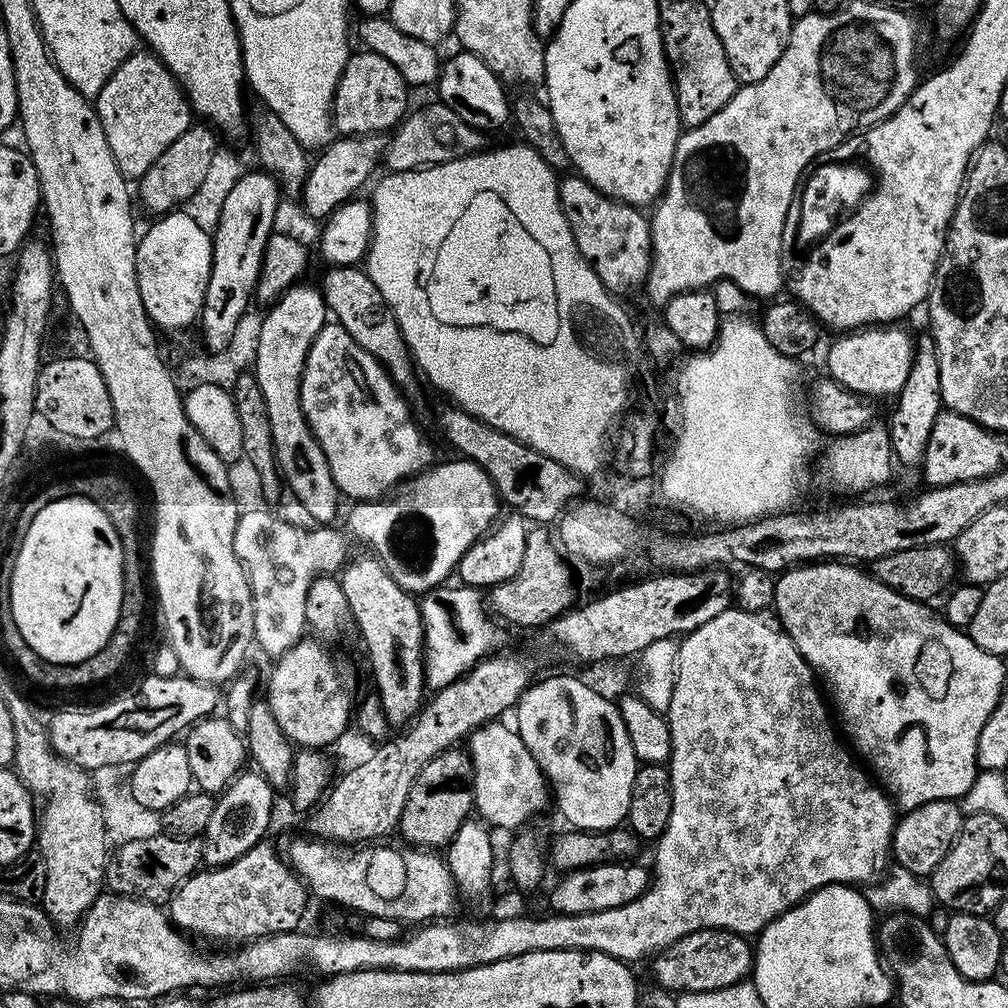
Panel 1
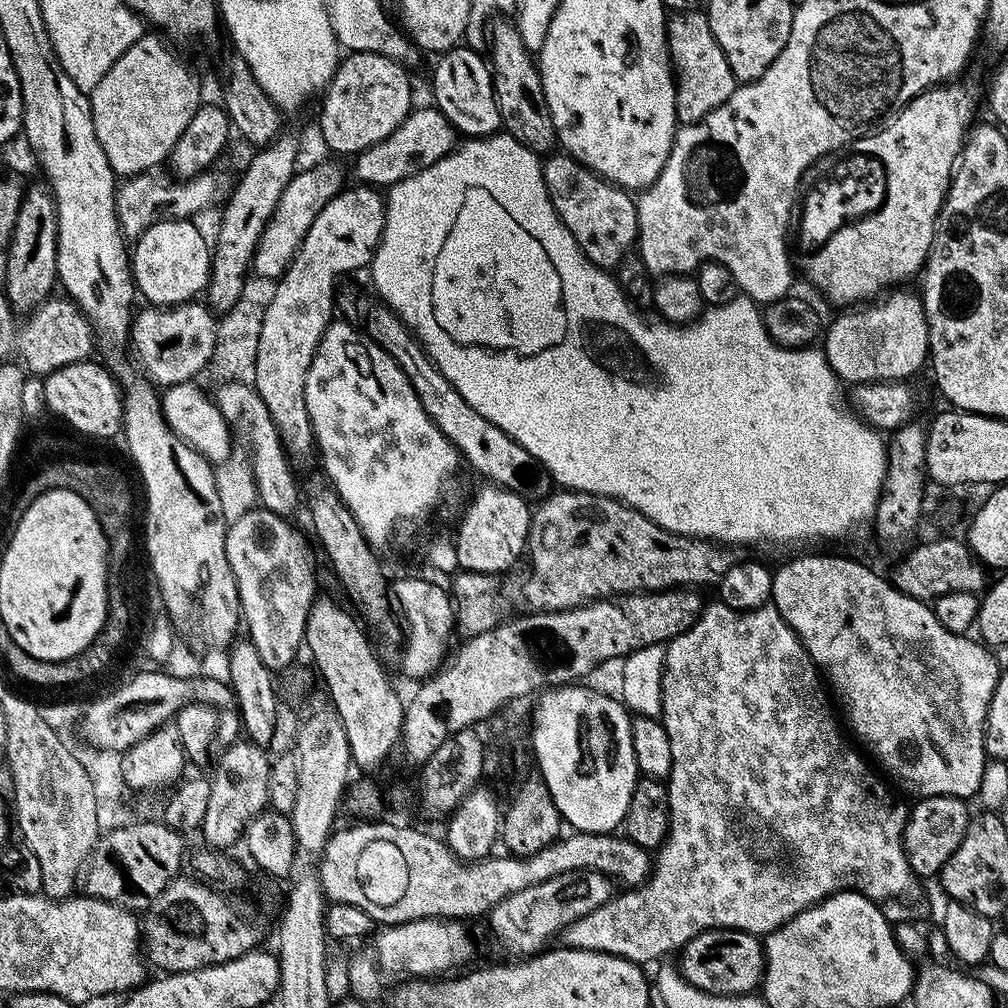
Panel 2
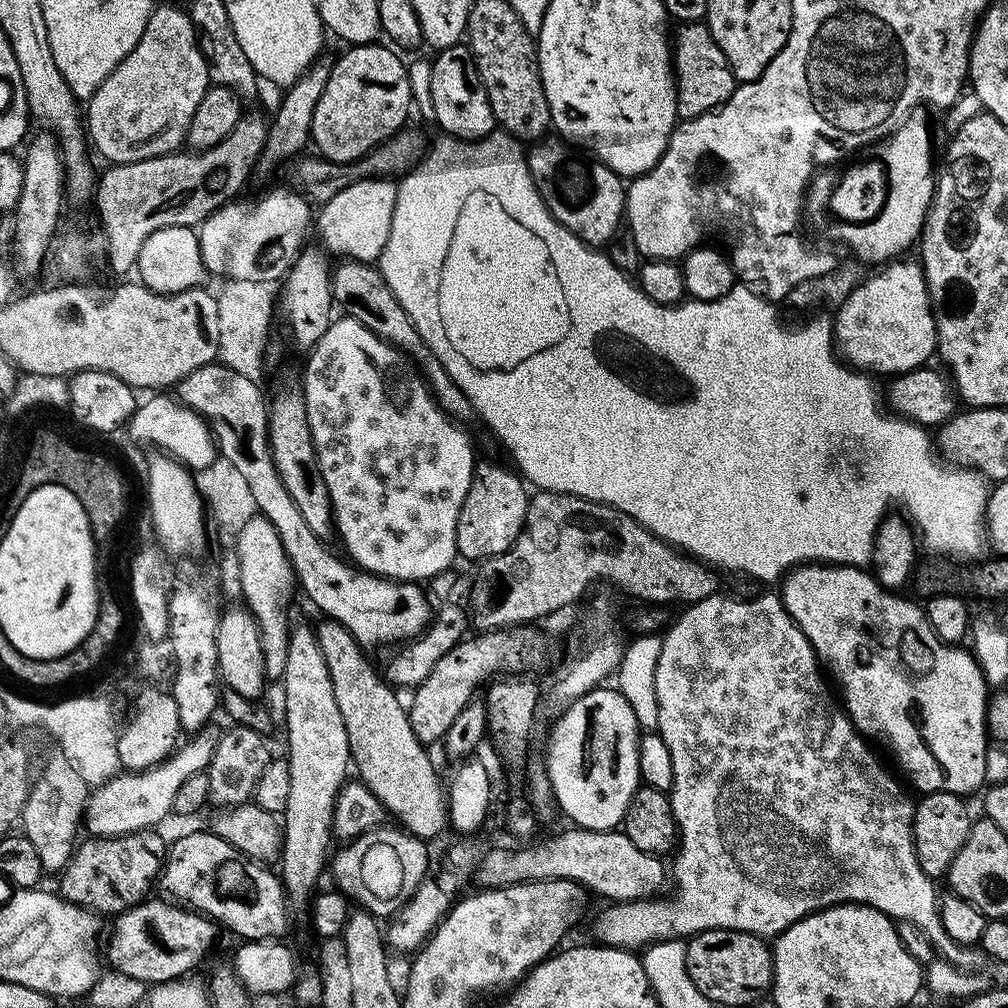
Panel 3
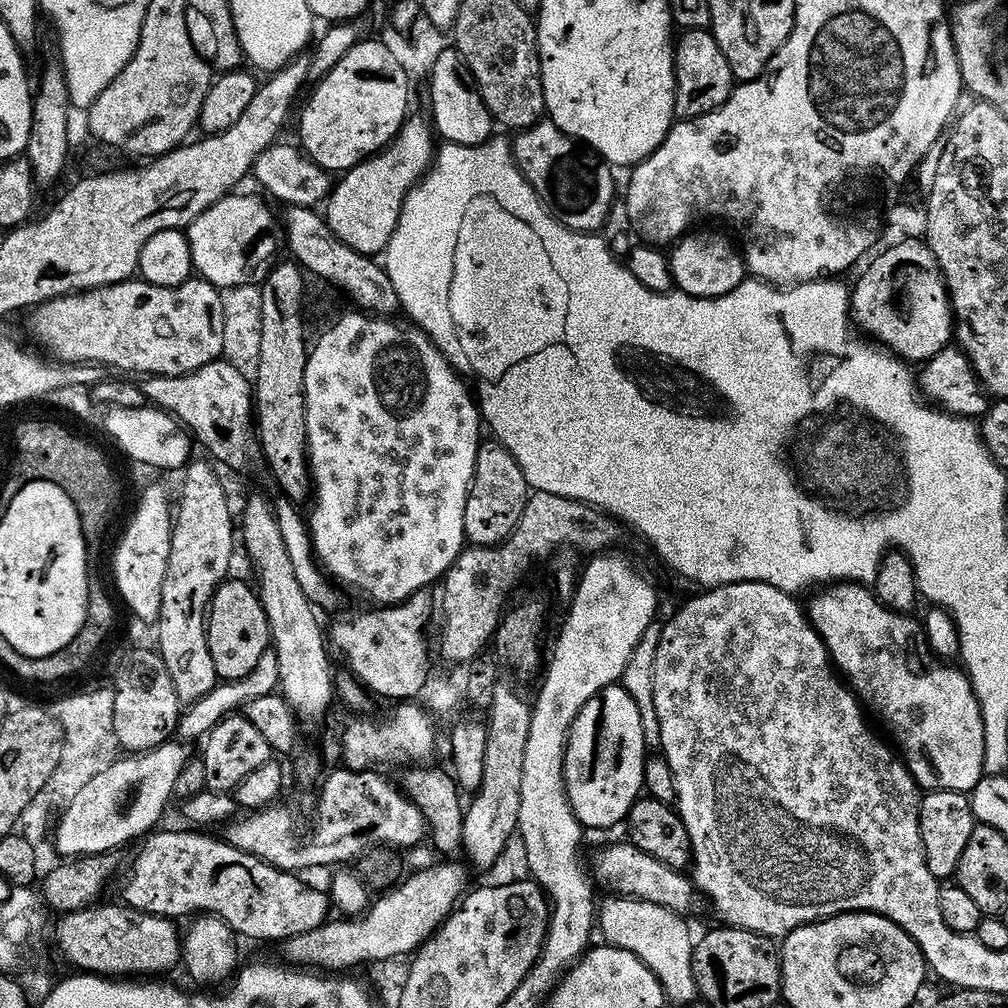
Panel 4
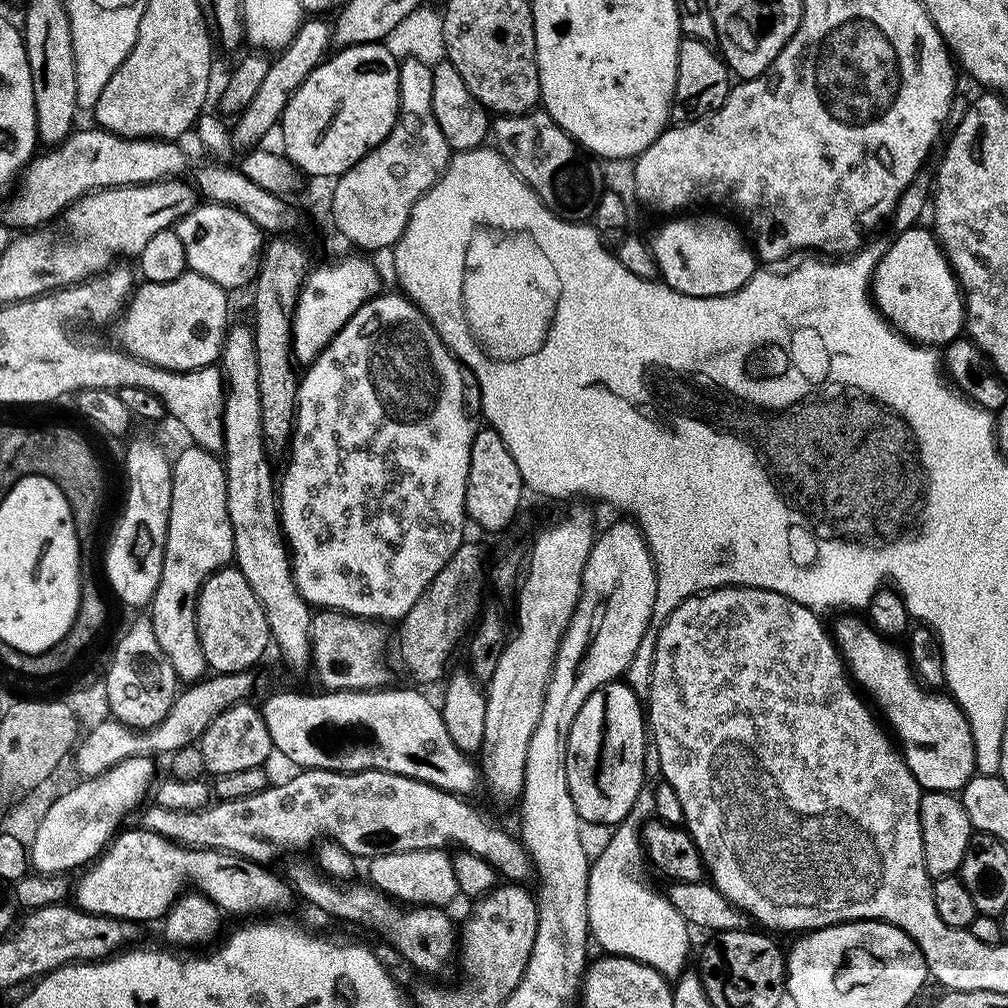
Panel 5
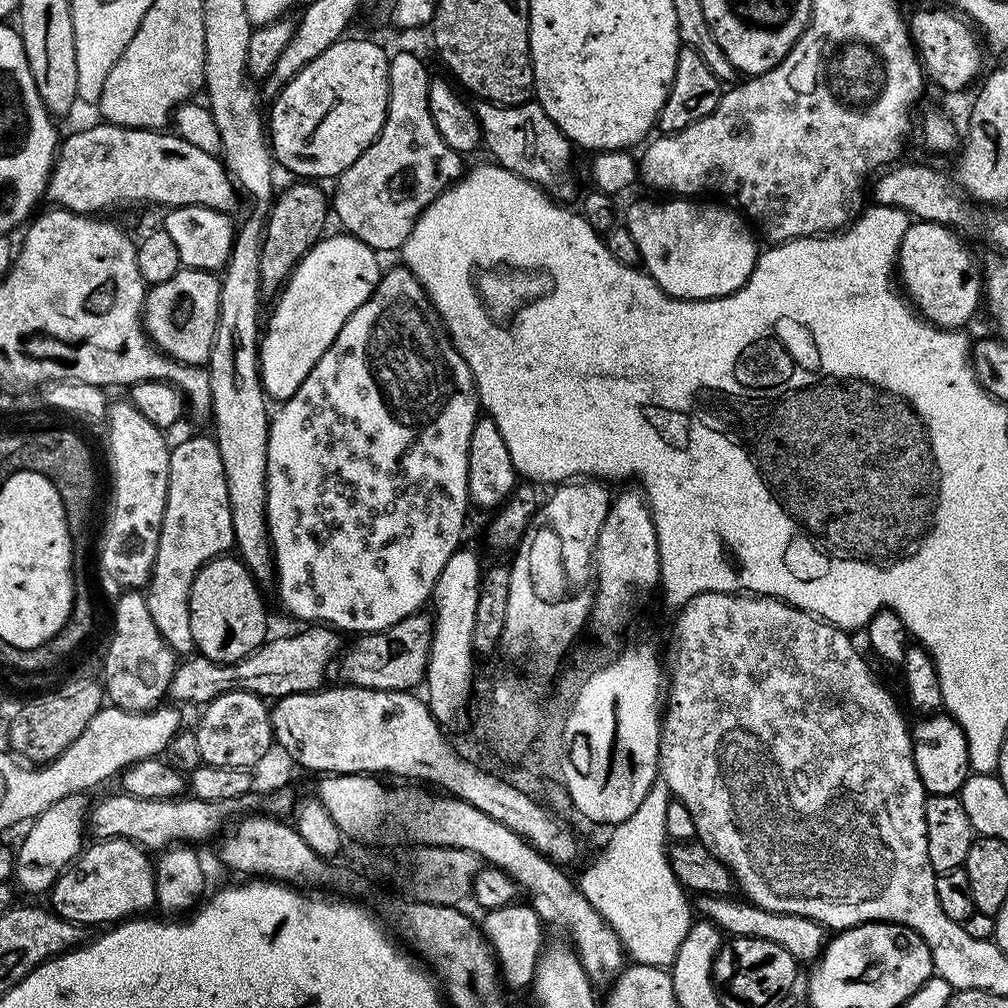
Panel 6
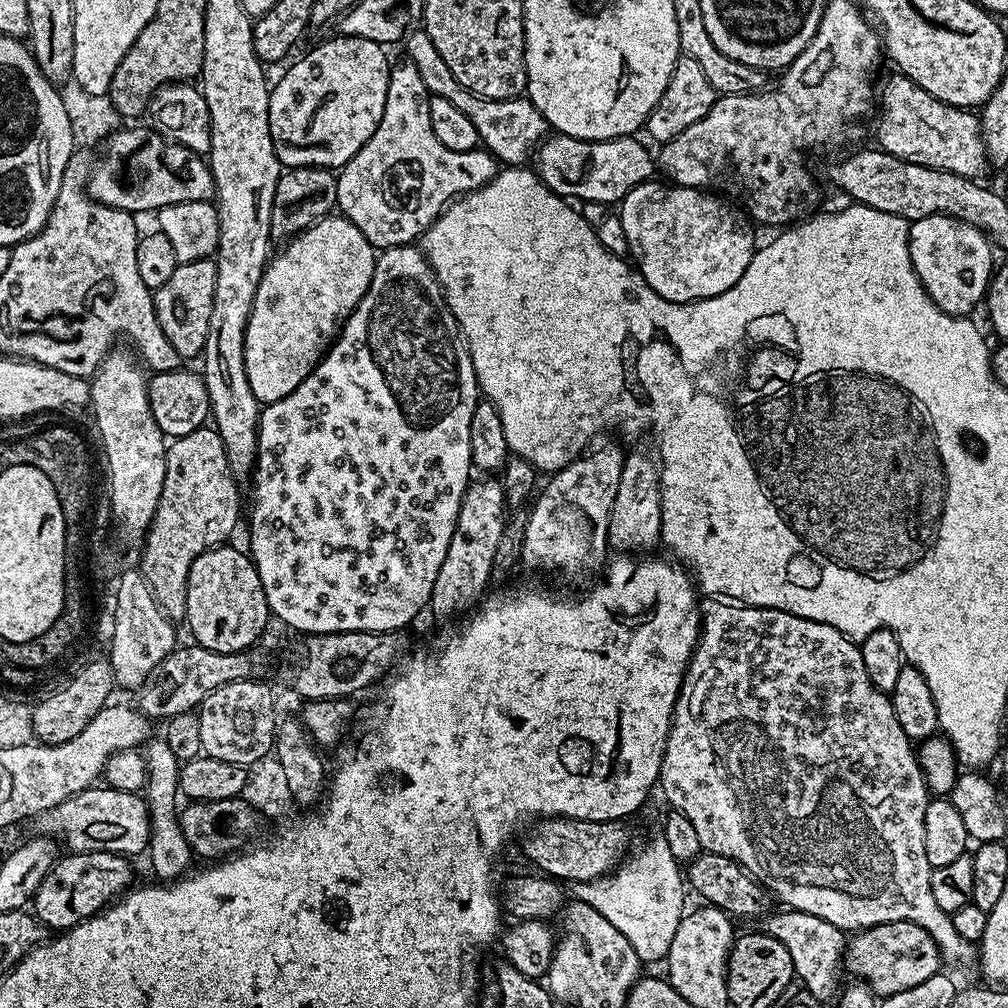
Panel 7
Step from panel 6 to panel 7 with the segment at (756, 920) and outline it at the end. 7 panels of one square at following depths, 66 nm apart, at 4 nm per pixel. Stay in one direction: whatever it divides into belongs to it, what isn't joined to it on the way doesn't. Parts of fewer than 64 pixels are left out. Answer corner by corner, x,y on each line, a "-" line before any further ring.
791,910
773,911
759,921
758,928
759,931
770,934
770,938
778,938
778,942
782,942
782,946
786,946
786,950
790,954
790,962
796,971
795,979
799,983
801,980
808,987
808,992
814,999
828,1000
832,995
833,997
837,995
838,987
836,988
836,983
840,980
840,968
842,972
842,961
846,956
845,929
826,922
826,918
818,918
814,914
793,912

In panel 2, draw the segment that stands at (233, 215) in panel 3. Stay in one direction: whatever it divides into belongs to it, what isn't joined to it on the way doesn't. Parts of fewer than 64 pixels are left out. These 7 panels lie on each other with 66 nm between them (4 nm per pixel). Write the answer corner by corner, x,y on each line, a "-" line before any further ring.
328,160
325,164
316,164
313,168
297,171
292,181
286,186
262,238
258,242
256,252
252,255
251,271
257,276
265,276
276,280
284,275
292,257
300,248
300,243
306,238
314,218
322,214
322,206
330,202
345,187
346,172
339,168
334,161

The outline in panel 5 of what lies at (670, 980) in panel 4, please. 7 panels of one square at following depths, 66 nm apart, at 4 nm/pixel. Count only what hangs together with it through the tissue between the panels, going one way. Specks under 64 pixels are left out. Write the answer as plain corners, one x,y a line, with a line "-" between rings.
624,822
615,829
616,832
608,840
608,845
600,852
600,857
593,859
588,874
588,930
593,941
604,947
603,951
617,956
629,956
632,960
640,960
646,966
658,970
666,978
675,978
685,971
684,939
690,933
688,921
674,910
663,891
655,892
648,884
643,884
635,876
636,863
642,860
642,836
632,825

